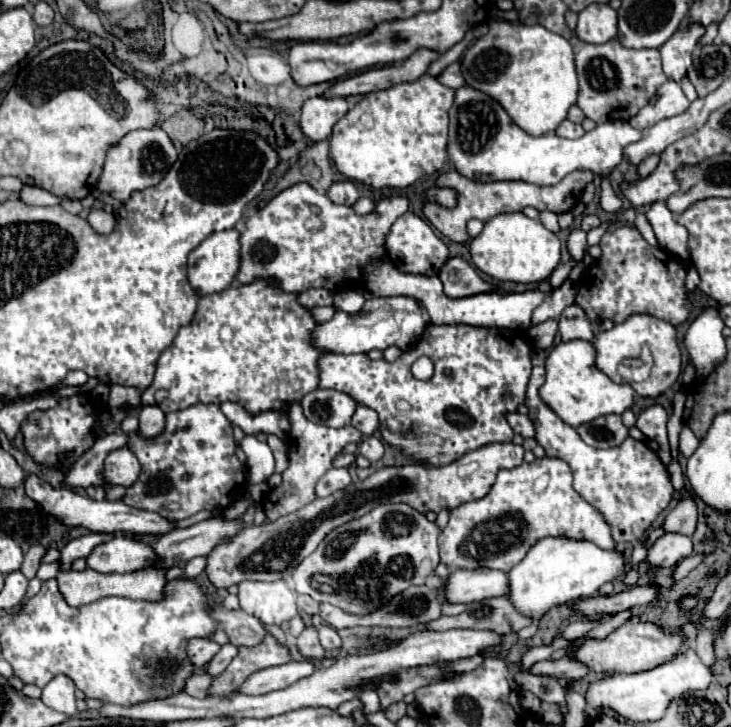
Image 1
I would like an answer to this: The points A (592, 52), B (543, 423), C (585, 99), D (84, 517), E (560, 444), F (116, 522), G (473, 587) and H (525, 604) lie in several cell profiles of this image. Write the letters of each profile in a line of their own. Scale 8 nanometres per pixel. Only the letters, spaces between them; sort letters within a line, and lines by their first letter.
A C
B E
D F
G
H

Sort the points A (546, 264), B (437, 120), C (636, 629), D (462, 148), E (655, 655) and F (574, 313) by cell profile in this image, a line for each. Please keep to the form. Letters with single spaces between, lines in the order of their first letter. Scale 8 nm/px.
A
B
C E
D
F

